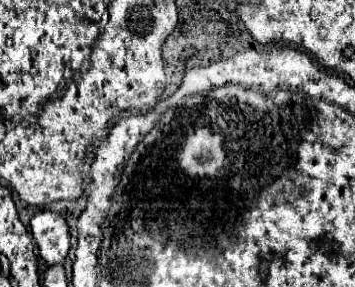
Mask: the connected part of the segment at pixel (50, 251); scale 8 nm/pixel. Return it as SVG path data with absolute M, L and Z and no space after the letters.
M40 211L30 219L30 233L38 245L40 257L52 265L62 263L70 249L70 227L64 217L54 211Z

